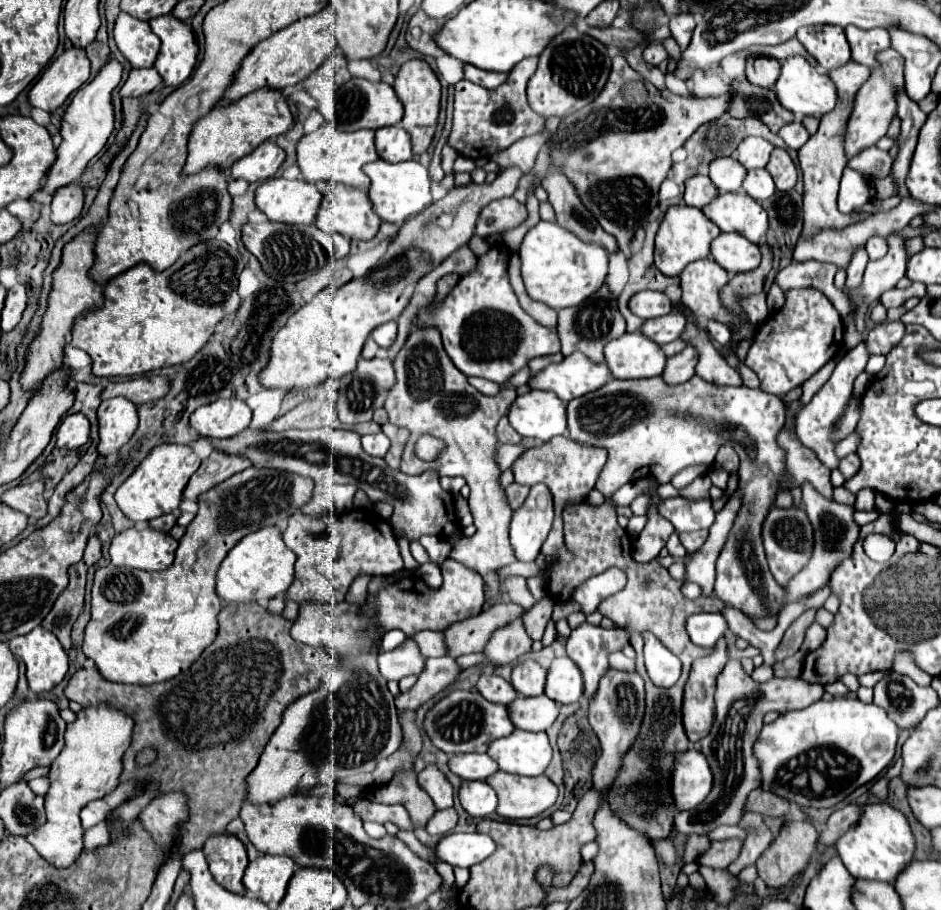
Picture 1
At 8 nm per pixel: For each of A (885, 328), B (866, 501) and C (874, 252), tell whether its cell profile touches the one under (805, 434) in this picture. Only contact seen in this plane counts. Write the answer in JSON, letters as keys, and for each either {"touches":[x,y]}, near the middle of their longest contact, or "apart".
{"A":{"touches":[867,346]},"B":"apart","C":"apart"}

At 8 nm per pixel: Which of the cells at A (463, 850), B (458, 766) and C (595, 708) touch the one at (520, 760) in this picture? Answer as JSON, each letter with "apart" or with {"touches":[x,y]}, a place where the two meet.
{"A":"apart","B":{"touches":[493,759]},"C":"apart"}

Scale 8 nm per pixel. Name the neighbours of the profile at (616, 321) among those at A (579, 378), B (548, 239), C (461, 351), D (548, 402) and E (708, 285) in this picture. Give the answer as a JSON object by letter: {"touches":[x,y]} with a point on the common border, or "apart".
{"A":{"touches":[586,356]},"B":{"touches":[582,301]},"C":{"touches":[558,338]},"D":"apart","E":"apart"}

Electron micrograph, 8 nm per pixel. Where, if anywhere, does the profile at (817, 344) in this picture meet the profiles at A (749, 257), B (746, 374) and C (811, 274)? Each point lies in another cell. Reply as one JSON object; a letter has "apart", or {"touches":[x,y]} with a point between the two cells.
{"A":"apart","B":{"touches":[753,371]},"C":{"touches":[818,290]}}

